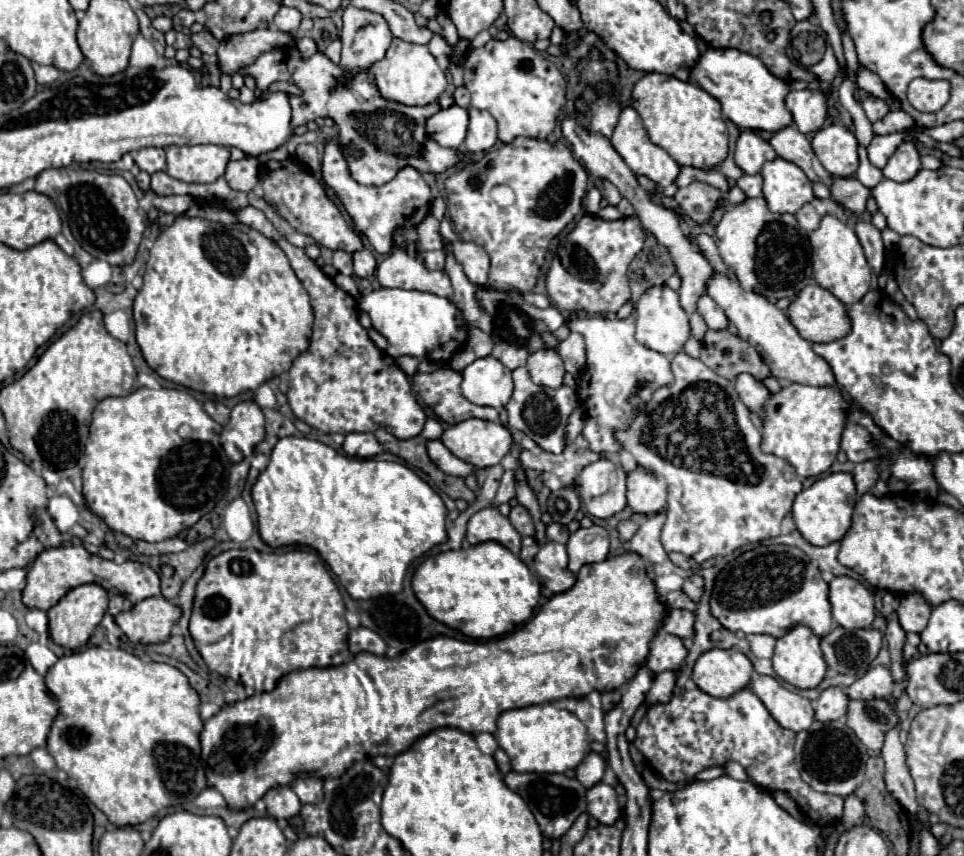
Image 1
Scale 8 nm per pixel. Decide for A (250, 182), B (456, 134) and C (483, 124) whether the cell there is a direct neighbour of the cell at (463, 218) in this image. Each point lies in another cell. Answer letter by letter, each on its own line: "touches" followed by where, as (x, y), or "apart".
A: apart
B: apart
C: touches (489, 150)

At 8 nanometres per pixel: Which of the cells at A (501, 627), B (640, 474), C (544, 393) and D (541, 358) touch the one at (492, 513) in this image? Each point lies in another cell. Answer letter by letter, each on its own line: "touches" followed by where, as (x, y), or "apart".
A: touches (497, 543)
B: apart
C: apart
D: apart

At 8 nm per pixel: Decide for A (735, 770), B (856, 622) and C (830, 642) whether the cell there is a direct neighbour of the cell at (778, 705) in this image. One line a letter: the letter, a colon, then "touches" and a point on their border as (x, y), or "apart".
A: apart
B: apart
C: apart

